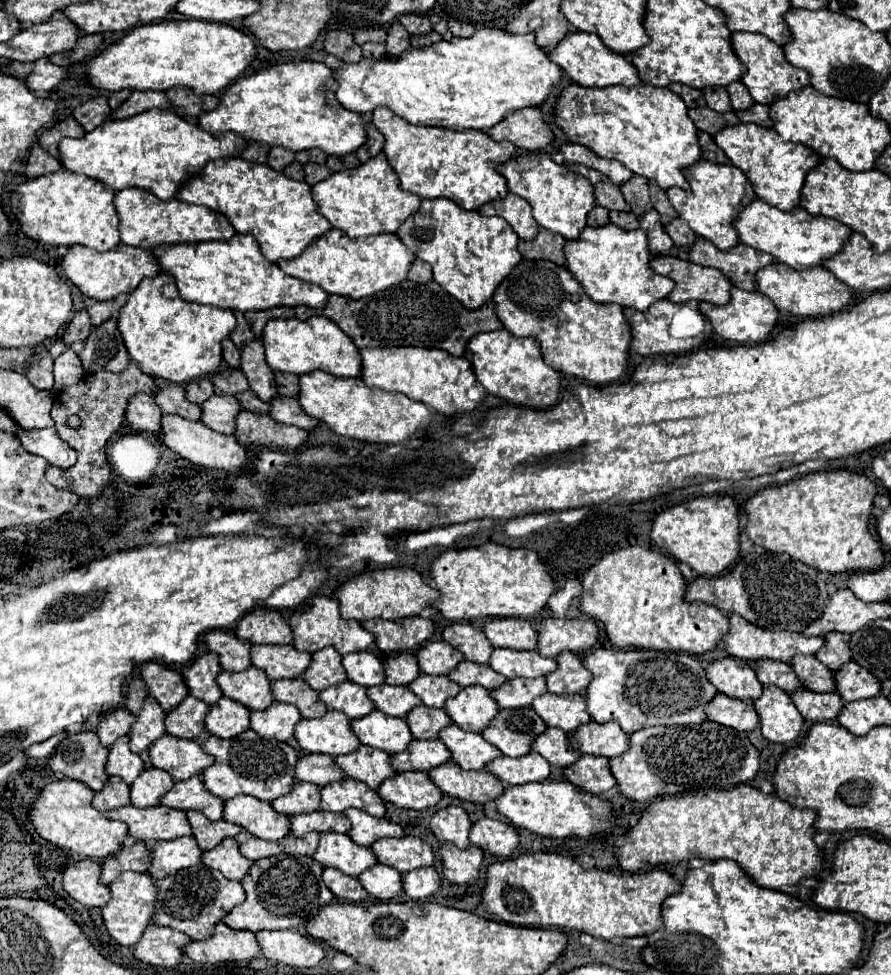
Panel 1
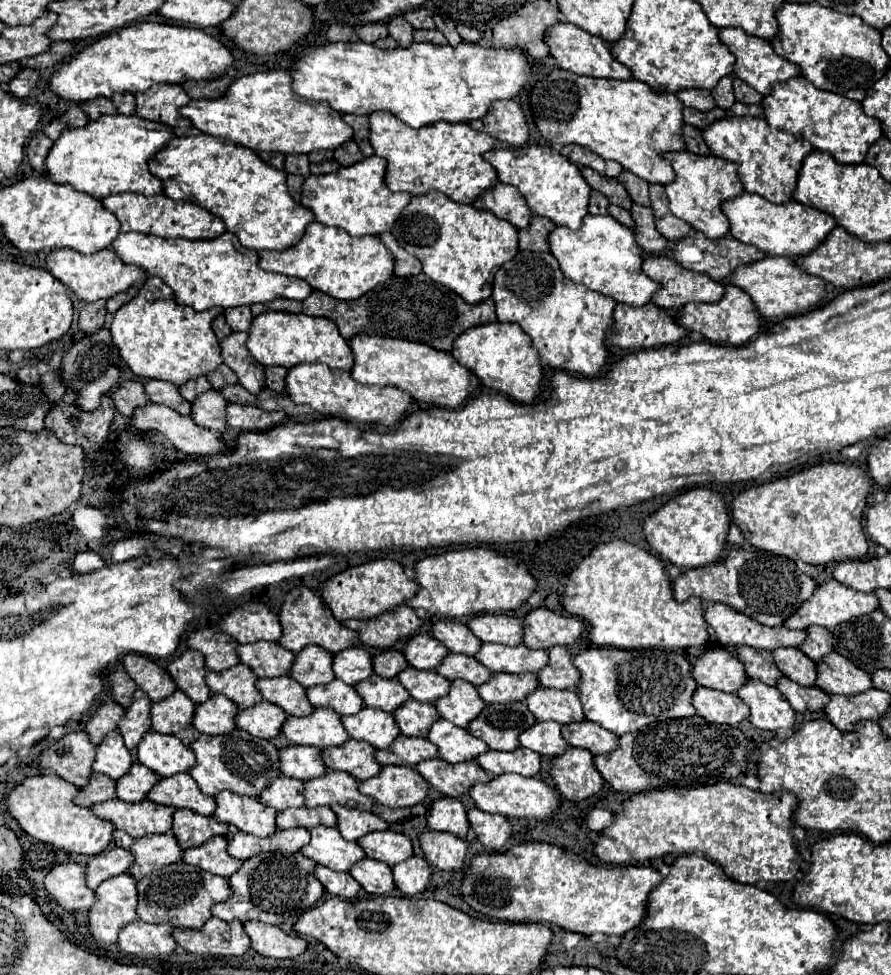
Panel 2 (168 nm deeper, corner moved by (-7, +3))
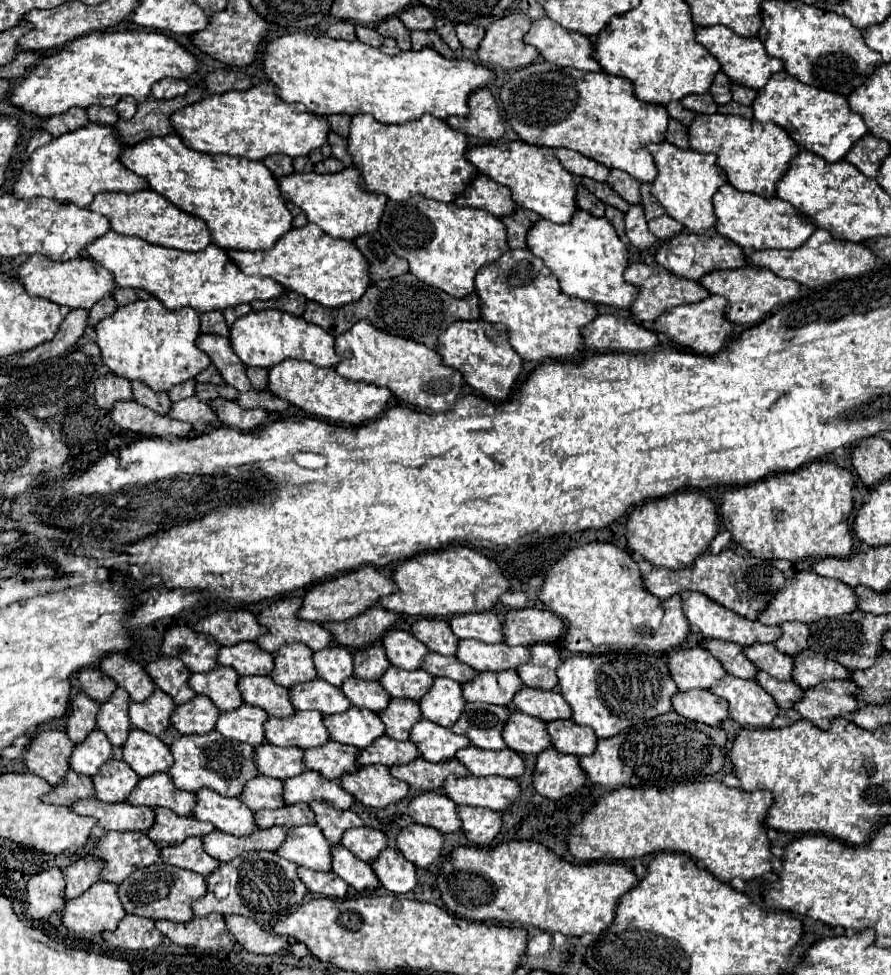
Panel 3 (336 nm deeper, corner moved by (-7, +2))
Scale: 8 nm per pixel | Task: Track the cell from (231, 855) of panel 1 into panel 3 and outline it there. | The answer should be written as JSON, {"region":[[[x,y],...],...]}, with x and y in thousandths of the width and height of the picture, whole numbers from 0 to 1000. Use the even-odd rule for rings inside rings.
{"region":[[[211,858],[202,867],[184,869],[184,871],[180,871],[180,879],[186,887],[211,891],[211,893],[224,895],[229,899],[233,899],[233,895],[238,895],[238,891],[242,891],[247,887],[247,885],[242,885],[242,881],[238,881],[238,879],[233,879],[233,875],[229,875],[224,858]]]}

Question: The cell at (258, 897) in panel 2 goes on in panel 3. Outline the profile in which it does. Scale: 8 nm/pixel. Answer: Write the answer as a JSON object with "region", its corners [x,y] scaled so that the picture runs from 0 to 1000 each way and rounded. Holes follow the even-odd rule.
{"region":[[[274,873],[269,879],[247,885],[247,889],[231,899],[233,914],[227,922],[215,924],[215,934],[224,941],[233,936],[265,936],[285,943],[296,953],[303,953],[310,945],[314,945],[314,941],[328,936],[328,932],[332,932],[346,916],[341,906],[332,899],[332,889],[334,887],[310,879],[305,873]]]}

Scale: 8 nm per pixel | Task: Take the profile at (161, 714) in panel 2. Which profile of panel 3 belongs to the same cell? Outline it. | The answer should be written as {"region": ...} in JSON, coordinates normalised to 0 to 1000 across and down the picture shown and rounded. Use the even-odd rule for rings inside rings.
{"region":[[[175,707],[164,719],[146,721],[146,742],[153,748],[166,748],[164,752],[177,754],[191,744],[191,733],[195,727],[198,723],[191,719],[191,715],[184,709]]]}

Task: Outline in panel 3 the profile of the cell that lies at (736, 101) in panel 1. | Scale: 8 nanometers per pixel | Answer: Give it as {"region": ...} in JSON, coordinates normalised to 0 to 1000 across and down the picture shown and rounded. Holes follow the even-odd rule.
{"region":[[[822,85],[822,102],[831,108],[844,108],[848,99],[848,93],[846,91],[840,91],[835,87],[828,87],[828,85]]]}

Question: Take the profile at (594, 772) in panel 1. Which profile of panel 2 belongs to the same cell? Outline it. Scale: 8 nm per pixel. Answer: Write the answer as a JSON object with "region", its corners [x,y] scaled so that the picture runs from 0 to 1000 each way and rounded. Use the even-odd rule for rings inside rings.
{"region":[[[640,767],[633,775],[622,777],[617,794],[635,821],[658,821],[678,806],[678,798],[667,786],[667,773],[653,767]]]}

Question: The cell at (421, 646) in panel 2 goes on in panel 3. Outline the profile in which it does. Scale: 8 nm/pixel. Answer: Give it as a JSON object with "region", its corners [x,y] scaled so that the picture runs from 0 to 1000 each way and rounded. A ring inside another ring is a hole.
{"region":[[[438,645],[429,653],[429,664],[435,678],[442,684],[456,688],[471,686],[471,680],[480,670],[478,662],[471,662],[471,657],[467,657],[467,653],[462,653],[458,647],[447,647],[447,645]]]}

